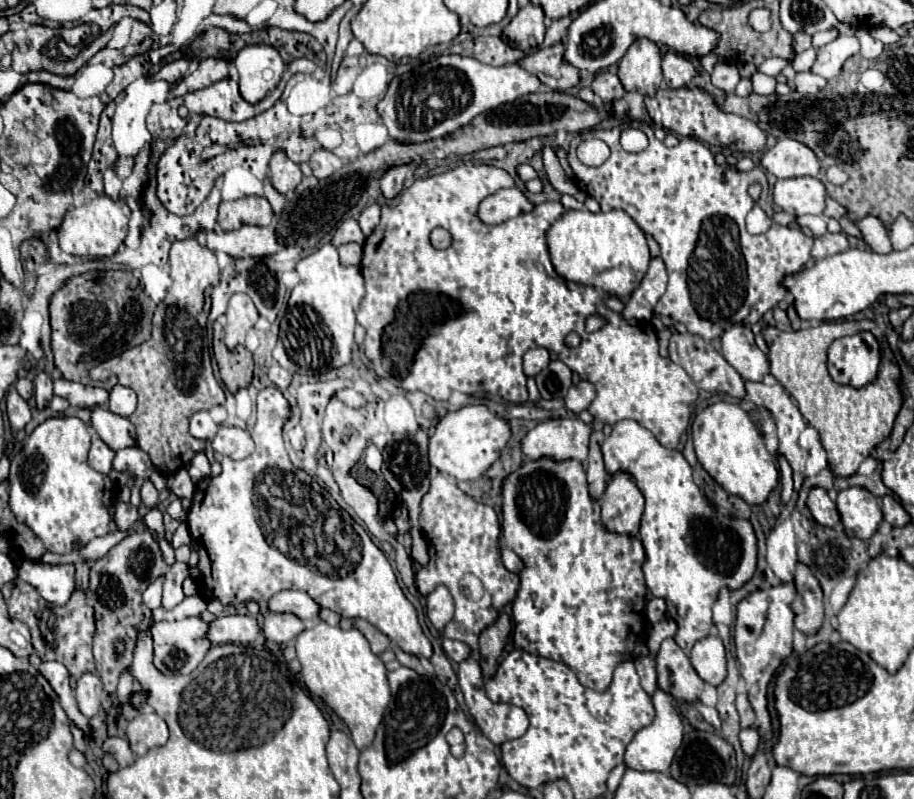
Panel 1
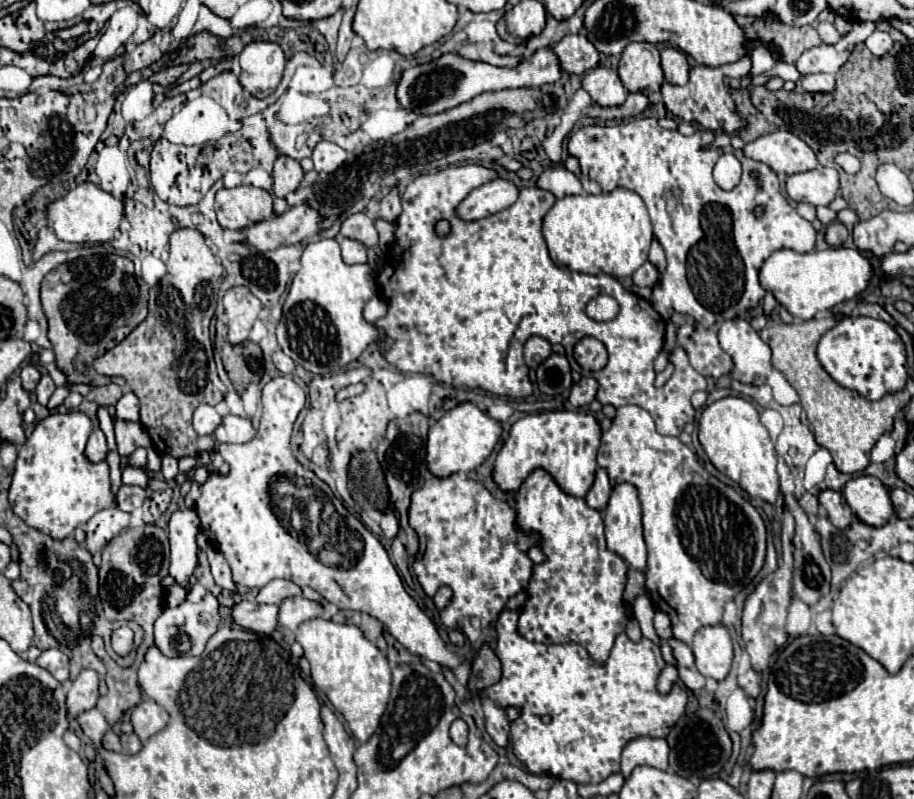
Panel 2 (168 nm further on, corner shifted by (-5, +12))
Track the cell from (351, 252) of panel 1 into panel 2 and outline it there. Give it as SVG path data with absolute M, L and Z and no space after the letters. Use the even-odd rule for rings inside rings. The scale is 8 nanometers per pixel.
M340 235L336 237L342 249L342 259L348 265L356 265L356 263L366 263L366 247L362 247L362 243L354 241L354 239L342 239Z

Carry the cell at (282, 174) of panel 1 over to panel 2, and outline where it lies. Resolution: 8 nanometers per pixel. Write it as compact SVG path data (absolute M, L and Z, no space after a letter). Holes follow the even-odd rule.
M278 157L276 163L274 163L272 177L274 177L274 195L276 197L286 197L288 193L298 189L300 181L304 177L304 171L302 171L302 167L296 159Z

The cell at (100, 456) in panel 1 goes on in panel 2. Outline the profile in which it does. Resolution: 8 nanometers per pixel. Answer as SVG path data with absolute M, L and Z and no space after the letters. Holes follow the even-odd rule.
M94 429L92 435L90 435L90 439L88 439L84 455L86 455L86 459L90 463L100 463L100 461L106 459L106 453L108 453L108 447L106 447L104 433L100 429Z

